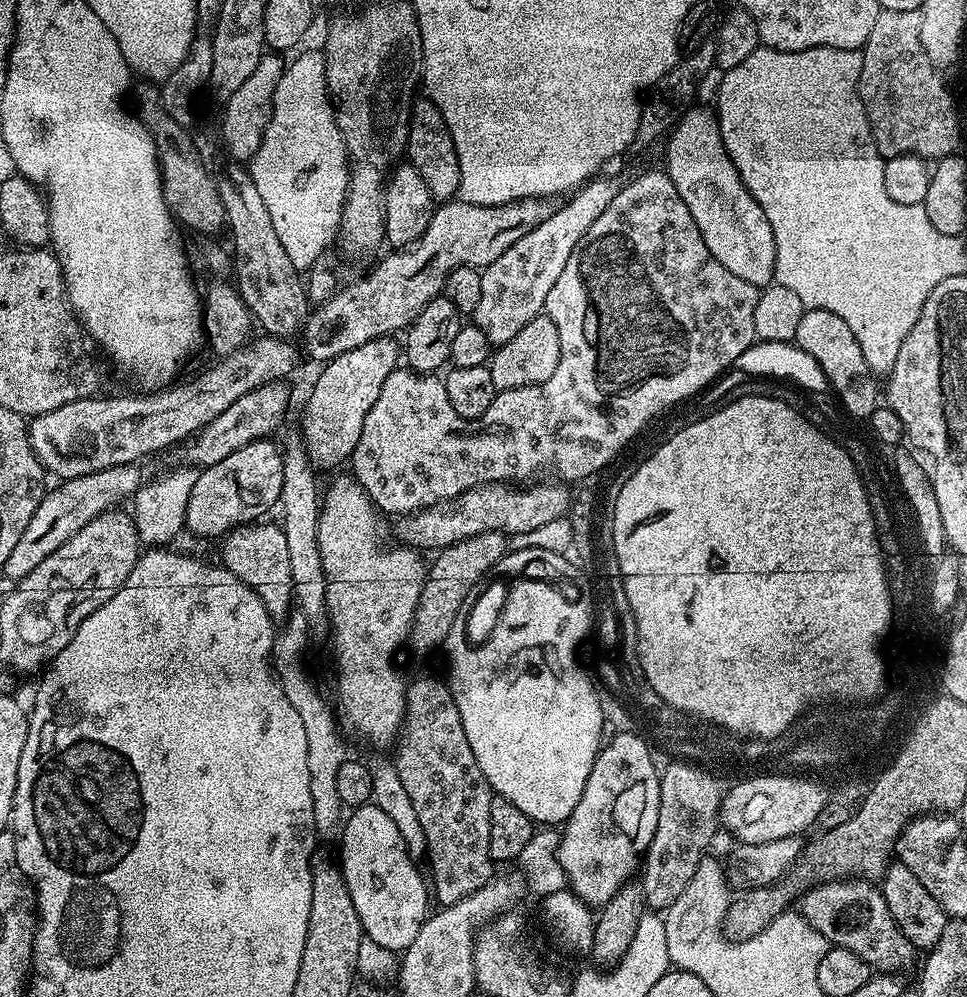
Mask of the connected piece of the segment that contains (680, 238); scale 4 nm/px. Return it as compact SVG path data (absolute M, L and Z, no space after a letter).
M667 171L644 172L641 176L633 178L629 184L621 187L618 198L598 214L590 230L582 234L581 241L574 247L570 260L563 267L562 274L550 289L546 297L544 312L558 326L560 339L560 357L554 374L546 378L538 386L522 386L505 392L497 391L494 402L490 402L490 410L478 420L467 420L450 406L450 398L446 395L446 386L443 379L436 374L421 374L409 370L404 366L397 366L386 378L386 386L382 386L382 394L378 402L370 406L370 414L366 414L366 423L362 426L362 438L358 438L358 446L354 450L350 461L351 475L366 490L372 503L385 514L411 514L420 512L423 508L432 508L456 496L461 496L466 490L477 488L483 484L499 484L501 482L528 482L535 472L544 467L553 468L559 479L584 480L595 472L600 472L616 455L624 450L626 439L635 441L640 431L651 422L652 416L659 414L663 408L671 404L680 404L687 396L700 392L709 387L717 378L728 372L736 363L736 359L752 344L757 342L754 328L754 310L758 306L761 289L756 288L738 274L730 274L710 250L706 250L706 242L702 242L702 234L698 230L698 222L690 215L690 210L682 198L678 198L678 190L674 190L674 182L668 177Z

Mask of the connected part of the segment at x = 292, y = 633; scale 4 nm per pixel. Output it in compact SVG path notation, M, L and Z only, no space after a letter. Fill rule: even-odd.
M299 610L291 611L283 621L284 628L276 633L275 642L271 646L272 668L280 680L283 693L294 707L305 727L307 742L307 765L310 775L310 796L314 805L314 822L319 835L330 833L339 825L344 814L341 799L338 798L338 769L346 759L344 746L340 742L339 721L335 711L318 694L315 686L308 680L302 668L302 654L308 644L310 625L307 618ZM285 623L285 624L284 624ZM308 631L308 632L307 632ZM342 814L342 815L341 815Z

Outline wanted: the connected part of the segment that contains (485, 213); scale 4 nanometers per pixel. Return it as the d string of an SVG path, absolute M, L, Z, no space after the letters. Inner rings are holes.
M543 197L516 200L514 203L498 207L474 206L461 200L441 203L432 213L430 224L412 247L406 246L390 252L366 276L350 286L337 291L331 299L321 303L320 308L311 313L302 329L302 337L308 343L308 352L319 362L338 358L338 354L348 349L356 349L376 337L396 334L412 324L414 318L425 309L426 303L443 293L450 270L458 266L485 269L490 263L502 256L514 242L524 234L544 222L554 211L553 205Z

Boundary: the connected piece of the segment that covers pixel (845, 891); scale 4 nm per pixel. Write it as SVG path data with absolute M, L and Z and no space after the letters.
M833 878L817 883L800 900L799 915L828 939L829 945L854 950L862 962L871 964L876 972L903 973L918 956L917 949L898 930L898 922L886 906L883 891L875 883L859 878Z

